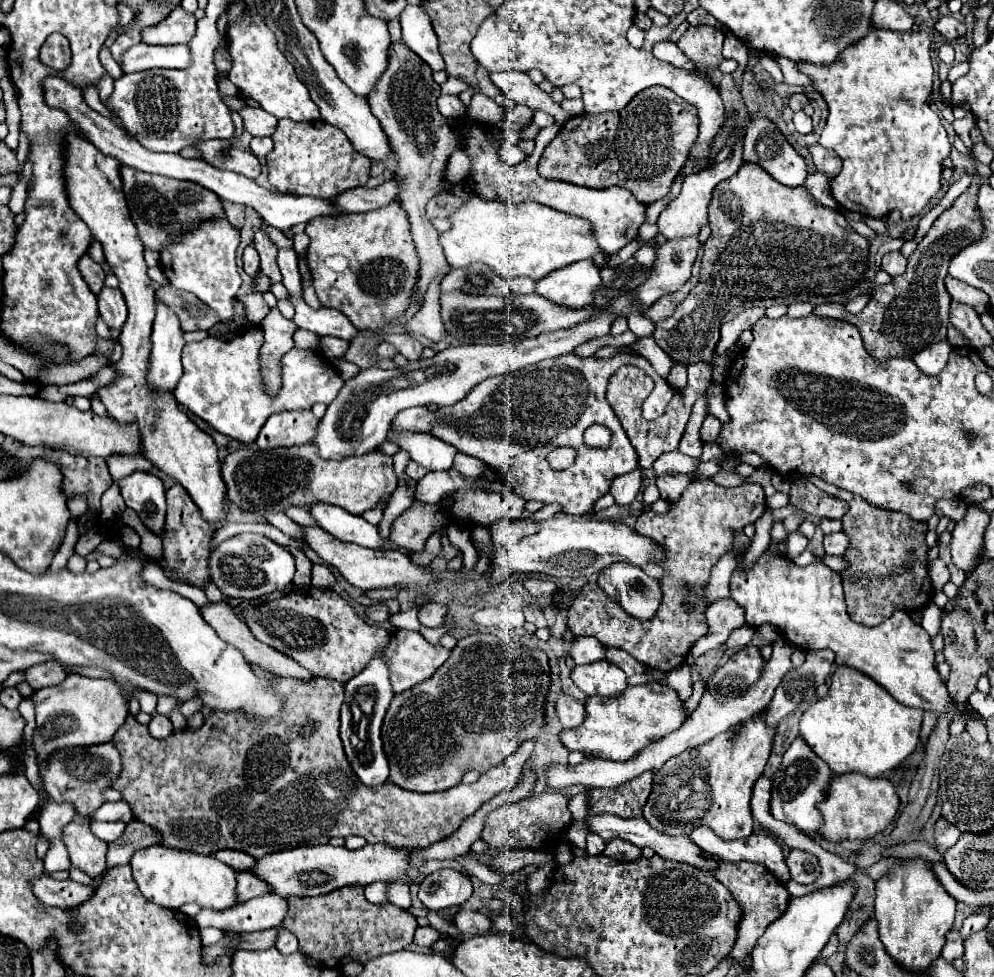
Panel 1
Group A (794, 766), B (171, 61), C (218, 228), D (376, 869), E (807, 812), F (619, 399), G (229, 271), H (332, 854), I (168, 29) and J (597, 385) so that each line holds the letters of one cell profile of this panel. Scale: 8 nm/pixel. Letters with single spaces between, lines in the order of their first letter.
A E
B
C G
D H
F
I
J

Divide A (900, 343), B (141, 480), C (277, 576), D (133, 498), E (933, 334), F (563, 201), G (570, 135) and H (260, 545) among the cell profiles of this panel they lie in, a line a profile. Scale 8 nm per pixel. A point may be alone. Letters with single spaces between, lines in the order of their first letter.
A E
B D
C H
F
G

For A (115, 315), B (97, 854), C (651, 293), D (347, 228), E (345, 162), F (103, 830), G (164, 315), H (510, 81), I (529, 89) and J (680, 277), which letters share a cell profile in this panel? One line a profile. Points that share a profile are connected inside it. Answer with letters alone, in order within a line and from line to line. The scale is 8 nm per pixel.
A
B
C J
D
E
F
G
H I

